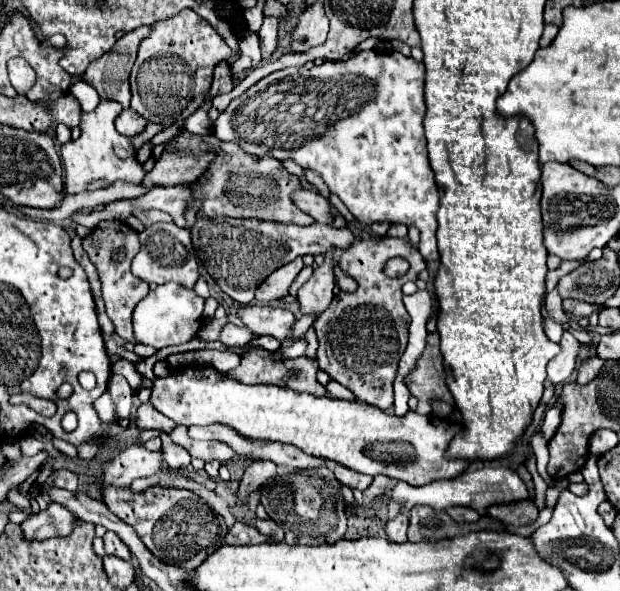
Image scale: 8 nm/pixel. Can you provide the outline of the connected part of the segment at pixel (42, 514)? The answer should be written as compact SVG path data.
M51 503L47 511L39 511L37 515L27 517L21 527L27 539L51 539L51 537L65 537L73 533L77 517L59 503Z

